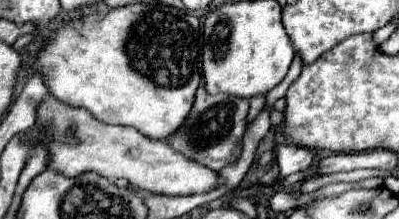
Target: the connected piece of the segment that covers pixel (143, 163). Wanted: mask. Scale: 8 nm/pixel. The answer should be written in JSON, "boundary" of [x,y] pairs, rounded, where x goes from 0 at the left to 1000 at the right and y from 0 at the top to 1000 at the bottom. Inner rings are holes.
{"boundary":[[[128,434],[98,479],[93,562],[73,598],[78,662],[88,644],[88,598],[98,598],[93,580],[118,571],[128,571],[123,589],[138,626],[138,644],[123,671],[123,763],[158,799],[203,799],[213,781],[243,781],[248,799],[263,799],[273,817],[308,808],[343,863],[393,890],[494,890],[524,881],[554,845],[554,808],[539,781],[494,735],[469,735],[469,717],[429,680],[419,653],[368,635],[363,616],[348,616],[348,598],[338,598],[333,580],[263,571],[233,543],[213,498],[173,489]],[[178,607],[188,607],[188,626],[178,626]]]}

